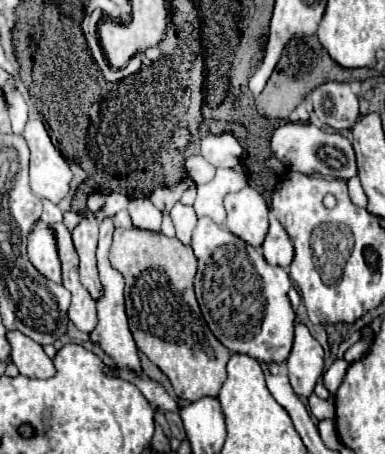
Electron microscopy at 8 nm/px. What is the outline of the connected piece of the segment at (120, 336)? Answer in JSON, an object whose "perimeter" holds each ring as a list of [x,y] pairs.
{"perimeter":[[[107,219],[99,227],[99,249],[97,249],[99,279],[101,279],[101,285],[103,285],[103,295],[97,299],[97,317],[99,317],[99,323],[89,333],[89,337],[91,337],[91,341],[95,345],[99,345],[109,355],[109,359],[115,363],[115,367],[127,369],[135,377],[143,377],[143,369],[141,369],[141,361],[139,361],[139,351],[137,351],[133,335],[129,331],[129,323],[127,323],[127,315],[125,315],[125,299],[123,299],[125,279],[107,261],[107,253],[109,253],[109,247],[111,247],[111,235],[113,235],[113,223]]]}

